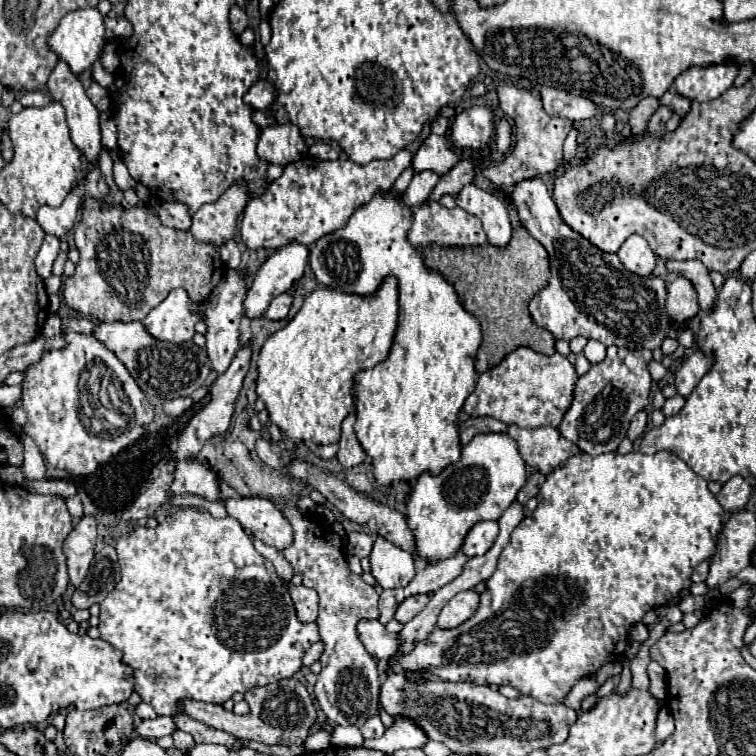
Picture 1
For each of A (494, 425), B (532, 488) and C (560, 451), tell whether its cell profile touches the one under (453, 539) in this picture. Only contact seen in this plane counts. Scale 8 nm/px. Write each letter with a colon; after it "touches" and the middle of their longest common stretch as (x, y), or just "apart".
A: touches (483, 433)
B: touches (521, 489)
C: touches (517, 446)

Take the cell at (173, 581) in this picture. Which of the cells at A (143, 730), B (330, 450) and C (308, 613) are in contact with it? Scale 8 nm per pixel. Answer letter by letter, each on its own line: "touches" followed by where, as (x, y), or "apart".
A: touches (165, 715)
B: apart
C: touches (295, 609)

